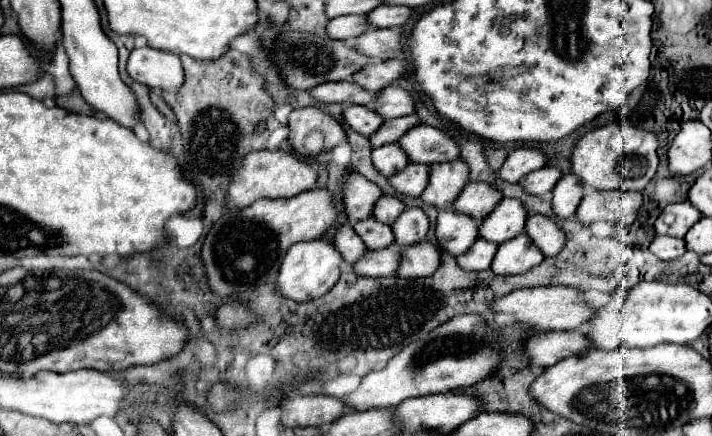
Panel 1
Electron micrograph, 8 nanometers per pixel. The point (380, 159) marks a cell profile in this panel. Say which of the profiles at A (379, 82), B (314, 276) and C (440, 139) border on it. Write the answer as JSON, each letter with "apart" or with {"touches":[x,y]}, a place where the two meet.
{"A":"apart","B":"apart","C":{"touches":[404,151]}}

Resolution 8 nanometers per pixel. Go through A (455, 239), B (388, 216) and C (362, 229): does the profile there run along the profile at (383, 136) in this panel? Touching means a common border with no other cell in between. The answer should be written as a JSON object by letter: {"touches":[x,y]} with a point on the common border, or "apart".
{"A":"apart","B":"apart","C":"apart"}

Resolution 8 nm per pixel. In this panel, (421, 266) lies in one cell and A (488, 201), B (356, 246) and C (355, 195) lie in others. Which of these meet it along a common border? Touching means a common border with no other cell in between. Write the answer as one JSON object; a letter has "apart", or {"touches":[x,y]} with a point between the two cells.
{"A":"apart","B":"apart","C":"apart"}

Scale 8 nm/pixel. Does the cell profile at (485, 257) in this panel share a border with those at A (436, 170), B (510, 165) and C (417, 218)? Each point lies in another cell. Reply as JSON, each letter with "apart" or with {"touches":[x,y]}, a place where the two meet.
{"A":"apart","B":"apart","C":"apart"}

